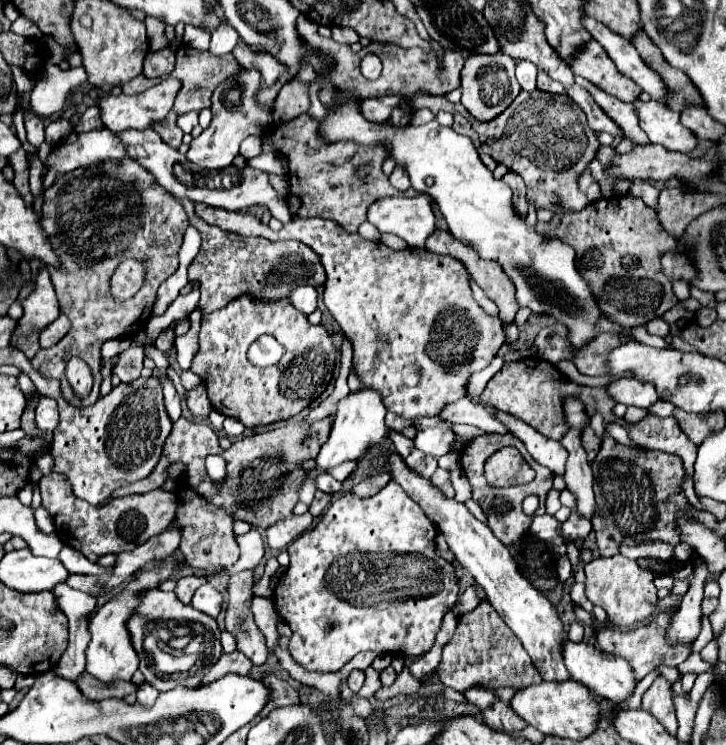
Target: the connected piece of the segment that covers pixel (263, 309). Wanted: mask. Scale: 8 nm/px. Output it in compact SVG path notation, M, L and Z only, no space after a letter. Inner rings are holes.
M245 296L229 302L225 308L217 312L203 314L201 334L199 334L199 352L193 360L191 370L195 374L207 374L209 400L217 412L237 418L245 428L259 428L259 426L269 426L275 422L289 420L295 414L299 414L303 408L307 408L315 398L319 398L333 378L335 362L337 362L337 348L325 326L309 324L307 316L301 314L289 300L255 302L253 298ZM263 334L275 336L277 342L285 346L285 354L275 366L257 368L247 360L247 350Z

